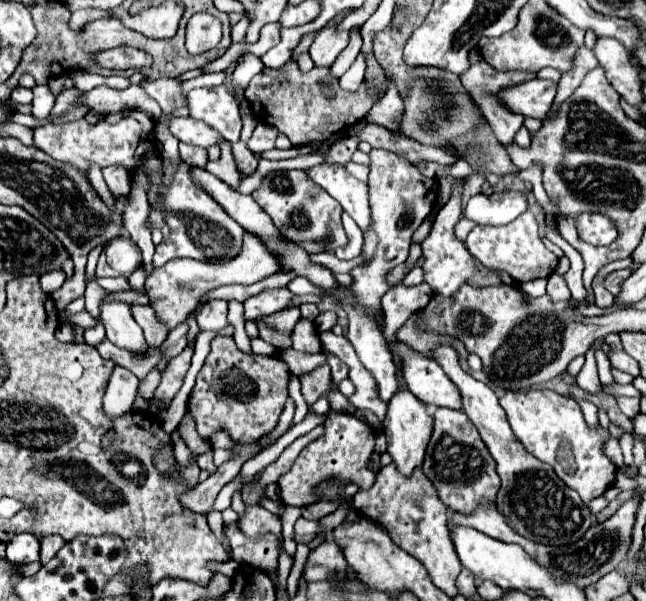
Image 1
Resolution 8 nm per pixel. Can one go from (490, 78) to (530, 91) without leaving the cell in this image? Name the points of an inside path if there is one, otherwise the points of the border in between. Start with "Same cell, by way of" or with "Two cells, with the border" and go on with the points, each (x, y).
Two cells, with the border (525, 117), (513, 112), (500, 99), (500, 93), (504, 89), (536, 79)

